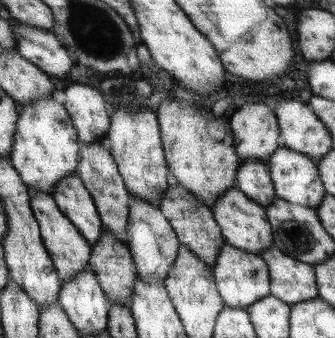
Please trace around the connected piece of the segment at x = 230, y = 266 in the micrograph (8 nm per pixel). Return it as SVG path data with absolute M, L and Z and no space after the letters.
M223 243L211 272L217 292L226 307L245 310L255 301L269 295L270 282L267 265L258 255L246 253Z

